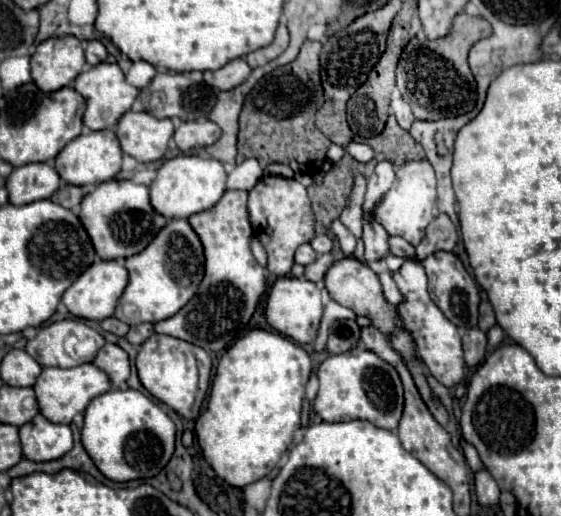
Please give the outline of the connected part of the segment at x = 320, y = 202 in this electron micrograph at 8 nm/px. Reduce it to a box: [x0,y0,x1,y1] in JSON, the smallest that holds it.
[308,170,354,240]

